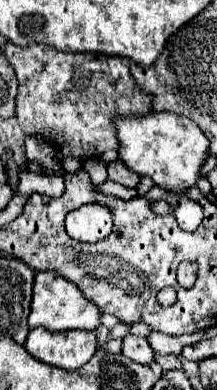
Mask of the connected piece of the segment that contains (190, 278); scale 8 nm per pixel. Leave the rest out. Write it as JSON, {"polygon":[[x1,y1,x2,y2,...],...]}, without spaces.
{"polygon":[[183,261,177,269,177,279,183,287,189,287,195,283,195,275,197,275,197,263,191,261]]}

